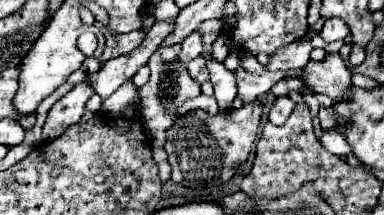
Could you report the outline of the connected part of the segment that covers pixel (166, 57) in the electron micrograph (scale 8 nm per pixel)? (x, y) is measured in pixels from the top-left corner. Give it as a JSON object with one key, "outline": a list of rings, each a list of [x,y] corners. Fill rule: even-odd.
{"outline":[[[171,45],[171,47],[161,47],[159,51],[155,51],[149,59],[149,69],[151,69],[151,77],[149,81],[139,89],[139,101],[141,101],[141,117],[145,121],[149,139],[155,147],[163,147],[167,141],[167,131],[175,125],[175,121],[181,117],[179,115],[179,107],[191,99],[197,97],[201,93],[199,85],[195,85],[195,81],[187,75],[187,71],[183,69],[175,69],[175,61],[179,55],[179,45]]]}

